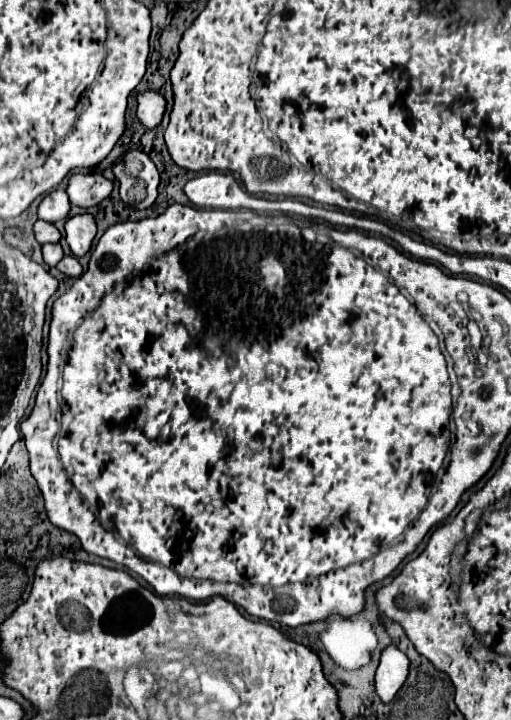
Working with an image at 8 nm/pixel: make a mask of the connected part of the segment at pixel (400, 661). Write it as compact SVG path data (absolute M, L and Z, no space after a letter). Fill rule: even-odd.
M394 644L384 648L376 672L376 692L382 698L382 702L390 702L394 694L402 688L408 676L408 666L410 666L408 656L400 652Z

